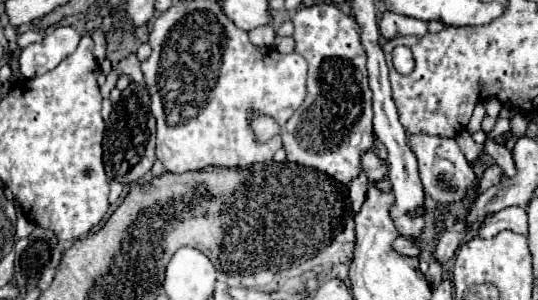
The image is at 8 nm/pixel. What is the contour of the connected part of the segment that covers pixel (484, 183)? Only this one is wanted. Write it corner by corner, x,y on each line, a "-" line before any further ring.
493,164
493,166
489,166
489,168
485,170
485,174
483,174
483,178
481,178
481,182
479,182
479,188
481,188
481,192
483,192
483,190
487,190
489,186
493,186
493,184
497,184
497,182
501,180
501,176
503,176
503,172
501,172
501,168
499,168
497,164

